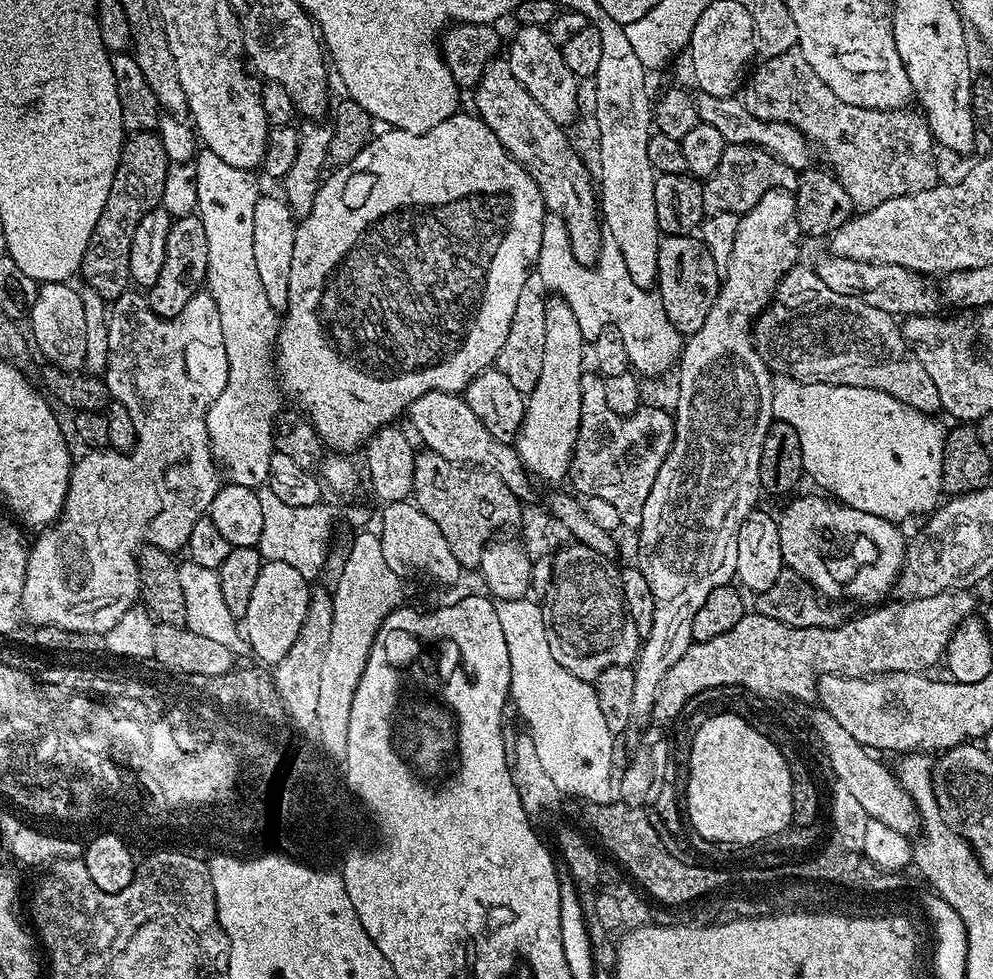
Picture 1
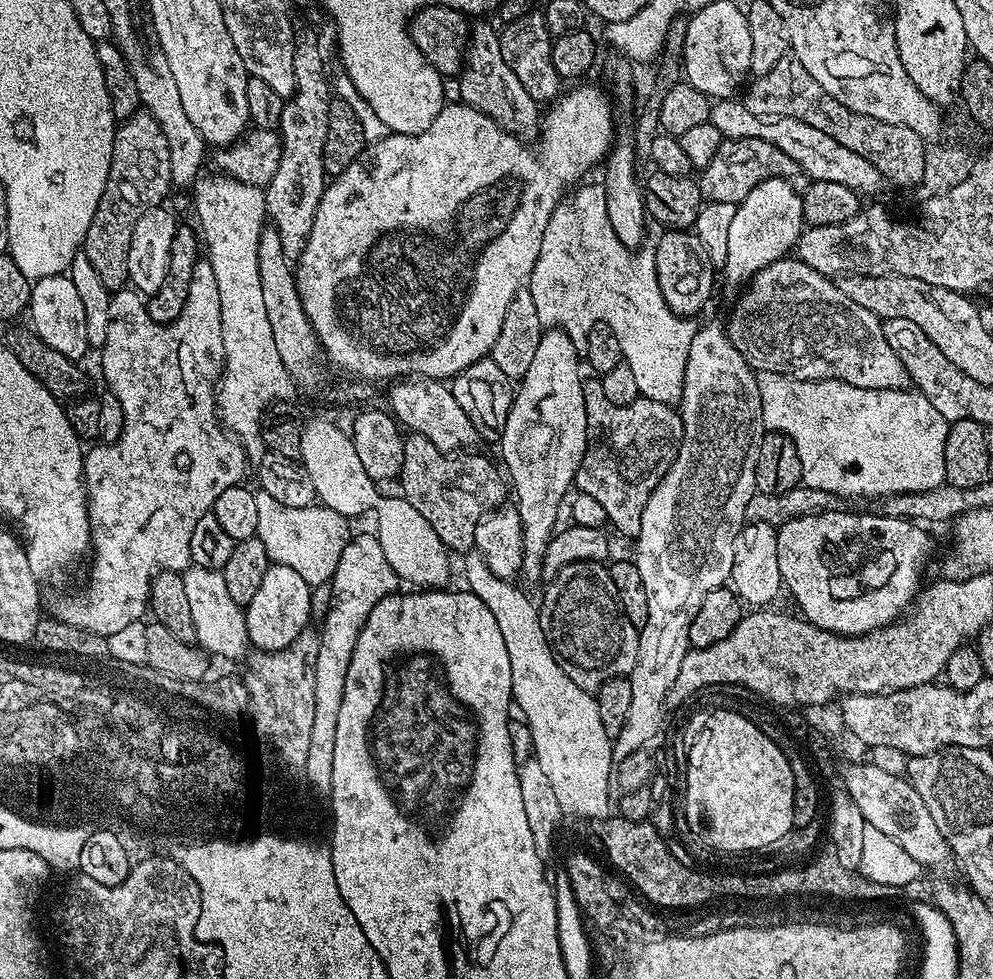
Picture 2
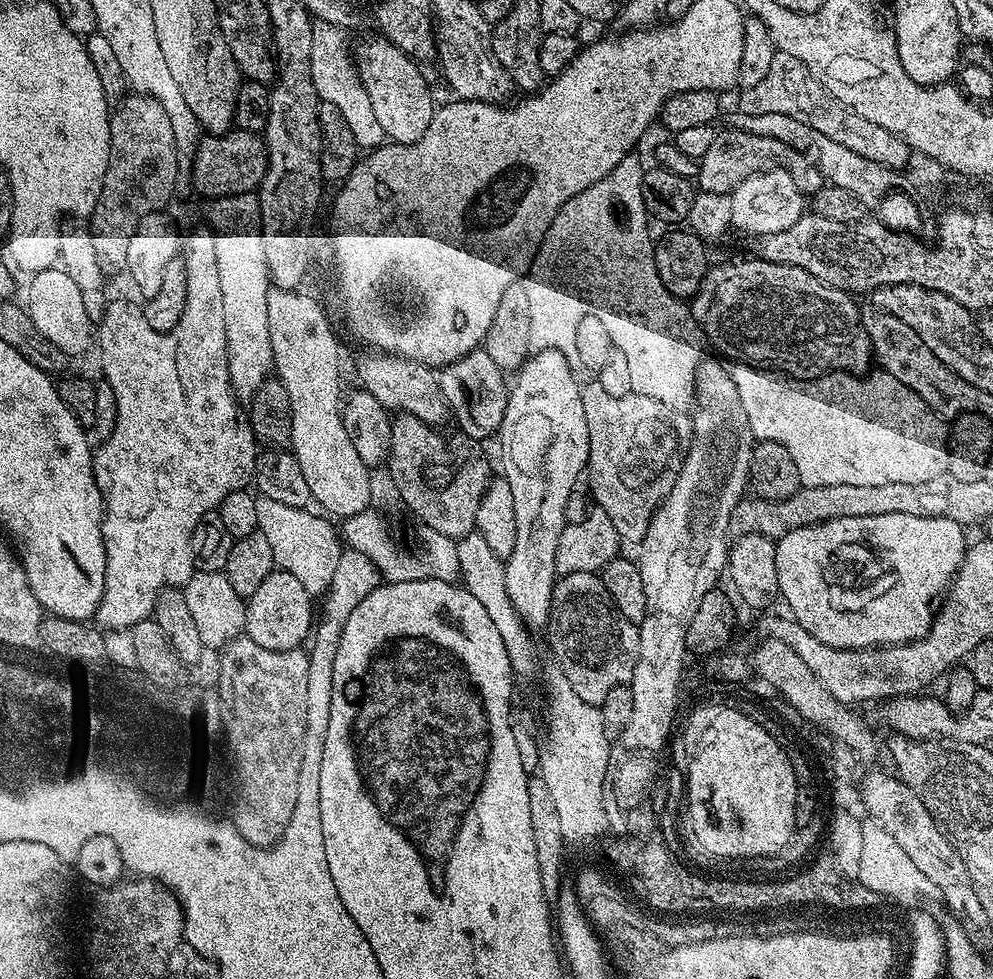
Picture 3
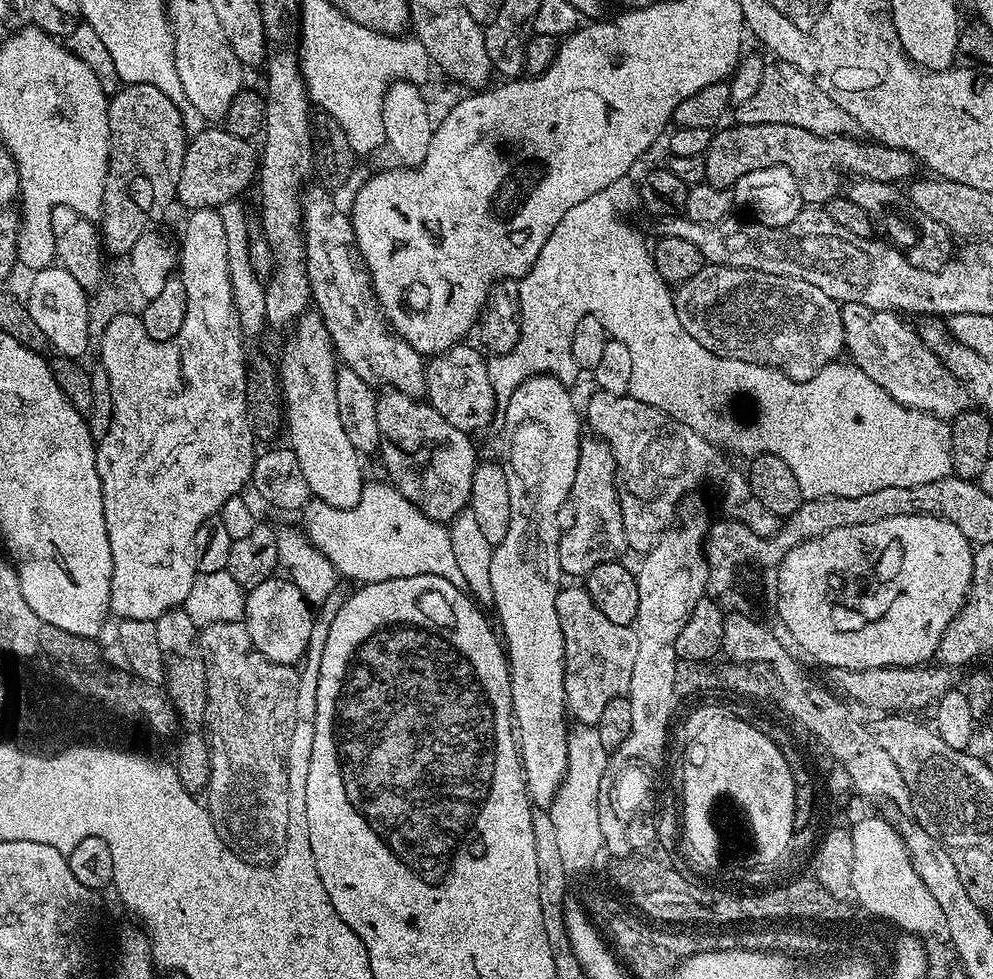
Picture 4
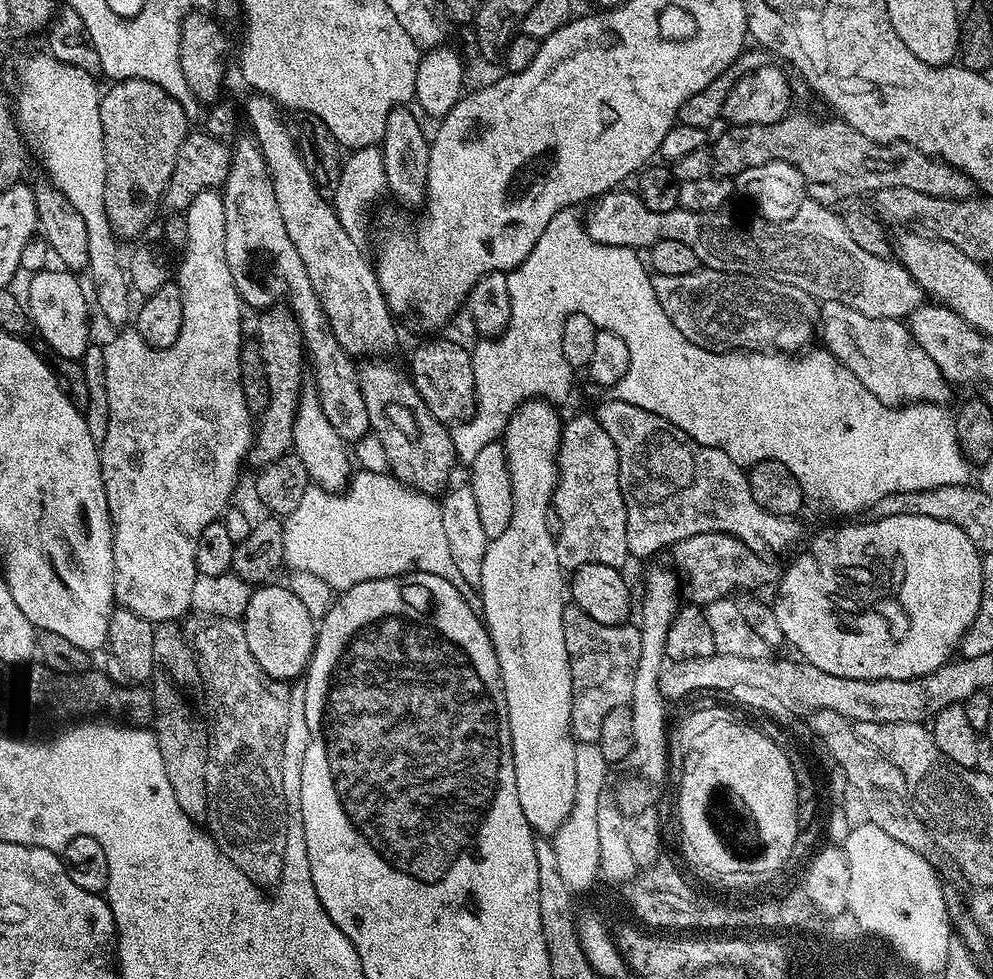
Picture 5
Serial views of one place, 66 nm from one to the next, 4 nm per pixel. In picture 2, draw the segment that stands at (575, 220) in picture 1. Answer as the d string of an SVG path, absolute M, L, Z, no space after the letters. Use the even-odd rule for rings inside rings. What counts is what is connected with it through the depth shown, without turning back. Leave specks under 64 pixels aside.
M473 23L470 28L464 67L458 77L459 99L474 110L486 114L498 127L521 138L527 137L528 128L539 129L542 124L542 108L536 99L526 94L526 86L518 82L518 74L502 58L497 29L488 24Z

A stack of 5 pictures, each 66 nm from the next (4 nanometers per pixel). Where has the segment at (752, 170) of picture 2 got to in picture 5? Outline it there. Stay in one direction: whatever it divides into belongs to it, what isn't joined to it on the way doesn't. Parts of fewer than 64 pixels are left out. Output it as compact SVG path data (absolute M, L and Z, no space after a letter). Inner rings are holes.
M789 114L783 120L773 124L750 124L747 126L731 126L711 145L712 171L717 176L735 178L742 170L750 170L750 166L762 166L766 162L786 162L793 165L804 179L804 190L807 199L818 204L836 206L839 200L848 200L851 196L860 196L863 192L875 194L883 188L909 188L918 190L920 194L930 194L934 198L947 200L966 200L973 195L974 185L964 172L937 160L935 156L927 156L922 150L910 147L909 144L875 144L867 140L858 130L839 118L822 120L814 114L811 120L795 120Z

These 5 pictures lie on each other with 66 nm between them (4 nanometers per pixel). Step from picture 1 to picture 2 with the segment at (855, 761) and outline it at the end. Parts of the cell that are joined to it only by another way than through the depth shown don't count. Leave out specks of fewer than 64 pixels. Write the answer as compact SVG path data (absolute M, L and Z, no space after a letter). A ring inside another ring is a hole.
M848 764L842 774L844 774L843 791L852 800L854 806L861 811L864 823L874 826L874 830L882 830L882 834L887 834L889 838L894 838L894 842L898 842L898 846L902 846L902 850L906 850L906 854L910 854L910 858L914 858L914 862L918 862L921 869L944 868L948 863L950 865L953 863L954 857L942 830L934 826L934 818L930 818L930 810L926 810L926 802L922 802L918 790L914 790L914 786L908 779L903 775L895 776L894 773L887 772L886 769L879 768L876 764L852 764L850 766Z

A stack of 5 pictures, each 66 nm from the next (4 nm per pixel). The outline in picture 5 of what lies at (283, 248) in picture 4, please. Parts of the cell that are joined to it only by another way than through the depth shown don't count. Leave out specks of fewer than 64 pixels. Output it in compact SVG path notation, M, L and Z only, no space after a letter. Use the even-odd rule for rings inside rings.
M276 302L259 313L254 339L260 348L260 357L264 363L264 373L268 383L268 405L262 413L264 425L254 432L252 448L248 451L247 463L259 470L270 462L289 455L292 443L292 424L299 406L302 386L300 379L306 372L306 349L304 336L296 322L296 313L283 303ZM281 304L281 305L280 305Z

